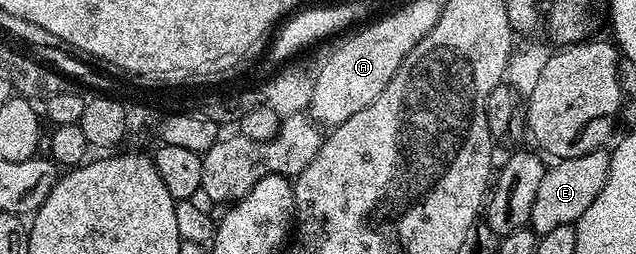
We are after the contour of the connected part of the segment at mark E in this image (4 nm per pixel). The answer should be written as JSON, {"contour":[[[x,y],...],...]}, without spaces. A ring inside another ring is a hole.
{"contour":[[[600,148],[593,152],[585,152],[585,156],[560,158],[554,164],[548,165],[545,176],[541,180],[541,188],[537,188],[537,196],[533,196],[530,229],[534,230],[536,235],[540,235],[550,232],[553,228],[578,222],[585,208],[589,208],[589,204],[597,200],[597,192],[605,188],[610,163],[610,153]]]}

